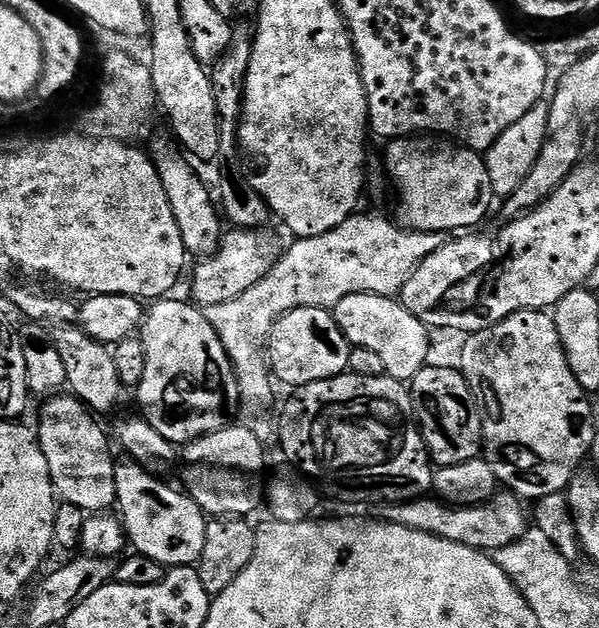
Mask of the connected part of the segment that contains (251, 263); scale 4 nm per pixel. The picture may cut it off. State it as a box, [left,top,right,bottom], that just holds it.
[189,227,284,307]

